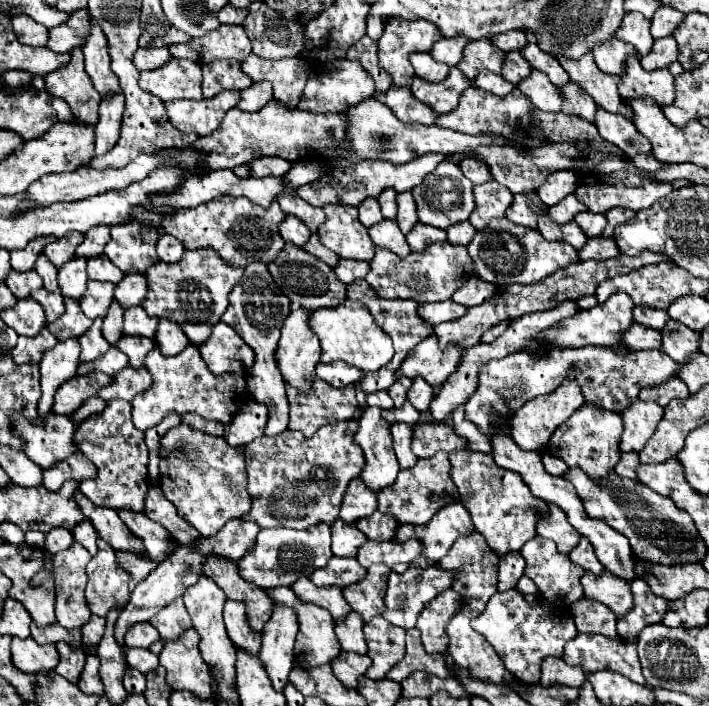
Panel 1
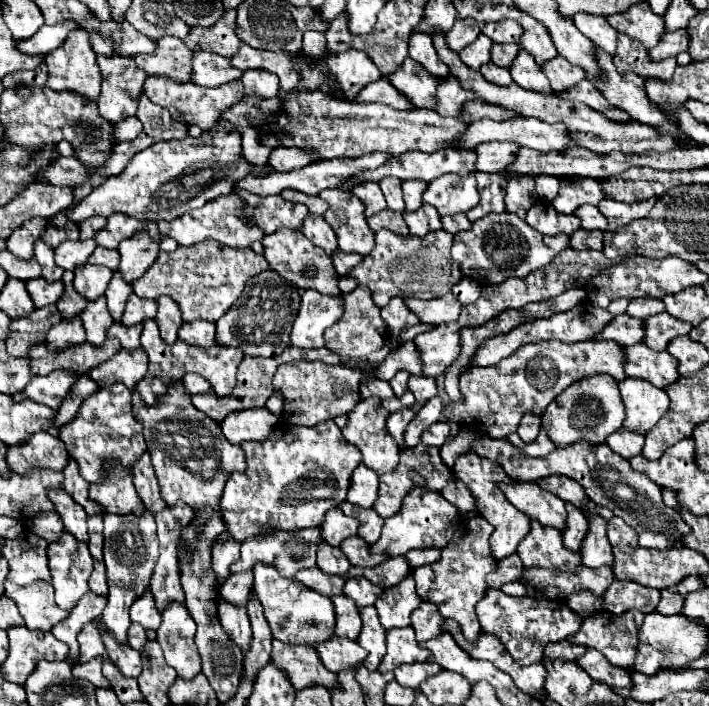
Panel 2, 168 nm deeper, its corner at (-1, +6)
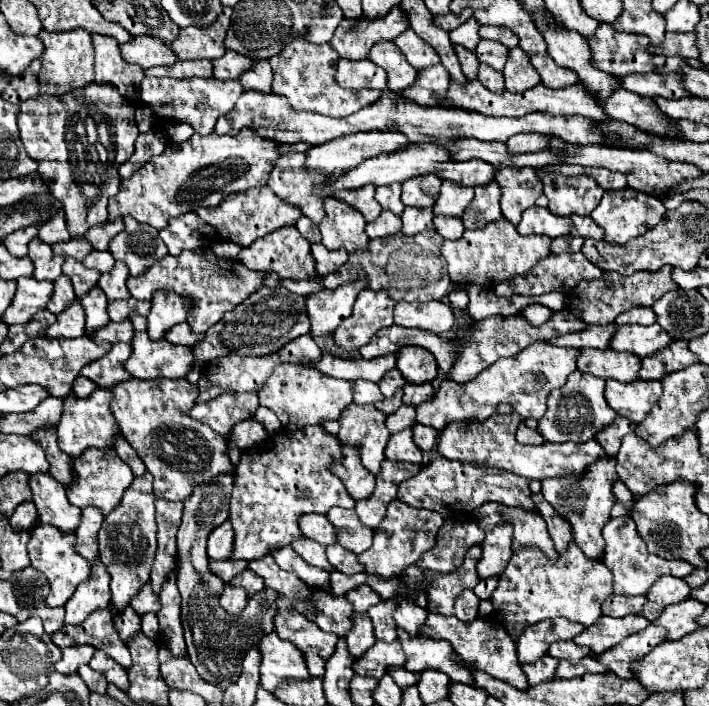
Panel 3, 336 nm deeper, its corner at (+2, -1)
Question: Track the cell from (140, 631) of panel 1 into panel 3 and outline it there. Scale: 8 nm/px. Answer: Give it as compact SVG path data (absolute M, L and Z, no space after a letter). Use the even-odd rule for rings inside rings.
M145 583L143 587L141 587L141 591L139 591L139 595L135 595L135 599L131 599L131 607L139 613L139 615L143 615L143 613L149 613L149 611L159 611L159 597L153 593L153 589L151 589L151 583Z

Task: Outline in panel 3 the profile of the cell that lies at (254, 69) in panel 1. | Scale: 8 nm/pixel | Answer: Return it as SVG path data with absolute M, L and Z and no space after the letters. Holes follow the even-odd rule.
M227 49L223 57L213 59L211 63L213 63L213 77L215 79L237 79L251 65L251 59Z

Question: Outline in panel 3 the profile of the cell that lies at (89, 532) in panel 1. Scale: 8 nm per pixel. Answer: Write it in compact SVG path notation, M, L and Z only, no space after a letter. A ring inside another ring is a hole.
M35 473L29 477L33 503L41 523L51 523L61 531L75 531L79 525L81 509L73 507L65 497L65 487L49 473Z

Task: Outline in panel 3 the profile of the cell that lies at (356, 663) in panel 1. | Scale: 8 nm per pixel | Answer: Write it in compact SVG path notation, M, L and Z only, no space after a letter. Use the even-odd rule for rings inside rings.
M277 611L275 631L281 639L291 641L303 653L313 677L321 677L325 673L325 661L335 651L337 635L321 631L313 621L295 611Z

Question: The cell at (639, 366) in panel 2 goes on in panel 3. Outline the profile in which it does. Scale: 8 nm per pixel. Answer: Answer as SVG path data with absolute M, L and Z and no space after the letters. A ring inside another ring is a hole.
M579 349L577 357L577 369L583 373L591 373L601 379L617 379L623 383L639 381L639 363L641 359L637 355L611 349Z

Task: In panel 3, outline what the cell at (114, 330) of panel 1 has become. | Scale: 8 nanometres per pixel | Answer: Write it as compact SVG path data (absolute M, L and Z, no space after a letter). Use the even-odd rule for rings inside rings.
M117 261L115 267L109 273L101 273L99 277L99 287L103 289L103 293L107 295L109 301L117 301L117 299L129 299L129 291L127 291L127 265L123 261Z

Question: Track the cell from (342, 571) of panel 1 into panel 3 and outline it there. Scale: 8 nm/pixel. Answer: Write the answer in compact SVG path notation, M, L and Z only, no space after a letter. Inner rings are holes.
M297 537L293 539L291 547L309 563L309 565L315 565L319 569L325 569L325 571L331 571L331 565L327 563L327 557L325 557L325 547L315 543L313 539L307 539L307 537Z

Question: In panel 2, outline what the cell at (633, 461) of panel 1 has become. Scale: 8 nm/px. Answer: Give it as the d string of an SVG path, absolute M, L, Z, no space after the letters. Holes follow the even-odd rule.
M620 428L618 432L614 432L614 436L610 436L610 440L606 440L606 444L620 454L622 458L630 460L634 456L642 454L642 446L644 446L644 436L638 436L636 432L626 432L624 428Z

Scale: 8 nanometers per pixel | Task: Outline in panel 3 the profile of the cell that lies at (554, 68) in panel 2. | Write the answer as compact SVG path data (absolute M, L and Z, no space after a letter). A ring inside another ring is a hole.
M529 53L527 55L531 65L541 77L541 83L547 87L567 87L579 81L575 71L569 71L567 67L559 67L547 53Z

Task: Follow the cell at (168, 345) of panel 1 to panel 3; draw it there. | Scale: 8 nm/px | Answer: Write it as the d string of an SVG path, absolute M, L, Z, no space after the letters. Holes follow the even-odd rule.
M155 291L153 307L147 315L147 333L151 339L163 339L167 329L187 321L193 301L173 291Z

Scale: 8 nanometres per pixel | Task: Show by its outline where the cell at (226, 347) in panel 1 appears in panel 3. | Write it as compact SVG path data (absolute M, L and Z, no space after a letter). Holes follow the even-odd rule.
M179 323L175 327L171 327L167 333L165 333L165 339L173 345L185 345L185 347L193 347L197 341L201 341L201 335L193 333L189 323Z

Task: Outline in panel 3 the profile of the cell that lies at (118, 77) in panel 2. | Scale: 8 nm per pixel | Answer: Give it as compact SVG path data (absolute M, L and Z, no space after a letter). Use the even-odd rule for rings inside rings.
M93 35L95 47L95 81L111 83L123 91L123 95L137 99L139 83L143 81L143 69L135 67L119 55L119 43L113 37Z

